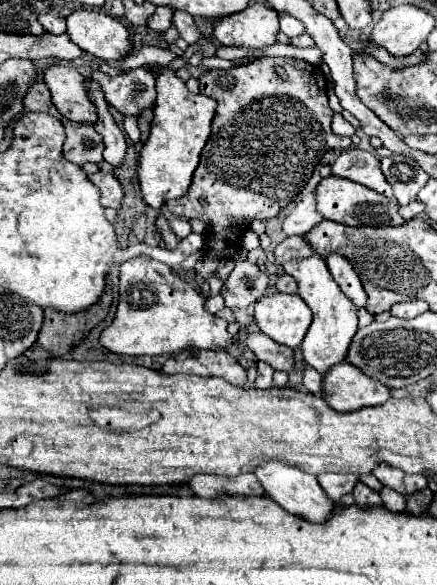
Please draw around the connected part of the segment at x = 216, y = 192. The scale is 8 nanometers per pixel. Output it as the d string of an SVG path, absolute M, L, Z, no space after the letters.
M265 57L253 63L237 65L231 69L205 71L199 77L201 93L217 101L211 137L201 153L199 167L187 195L167 201L167 207L177 217L201 219L207 225L205 253L213 259L231 259L241 249L241 235L249 225L245 219L271 219L277 217L311 179L313 169L327 151L349 149L351 139L331 131L331 107L327 103L327 79L319 65L299 59Z

